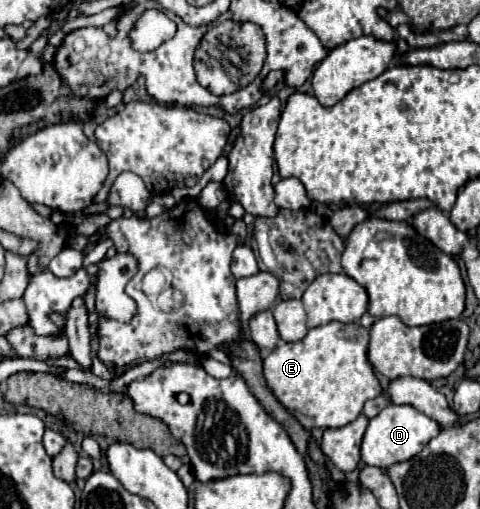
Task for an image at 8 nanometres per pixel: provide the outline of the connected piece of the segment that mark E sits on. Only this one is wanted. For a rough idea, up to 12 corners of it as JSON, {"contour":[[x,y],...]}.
{"contour":[[330,322],[264,360],[274,398],[312,430],[382,394],[368,330]]}

